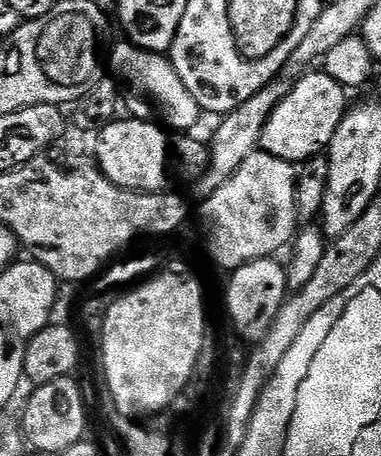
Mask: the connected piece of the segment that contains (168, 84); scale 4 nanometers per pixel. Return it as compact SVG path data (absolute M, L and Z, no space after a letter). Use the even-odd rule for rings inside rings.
M131 42L123 43L111 49L110 68L111 71L112 68L116 71L115 79L121 85L129 84L140 95L129 98L128 108L132 111L129 113L137 120L148 120L153 108L160 115L158 120L161 125L180 134L192 130L192 127L199 122L200 116L202 117L202 110L198 102L194 102L194 94L190 94L190 90L182 86L182 78L178 78L171 59L159 52L147 52L144 48L137 48Z

